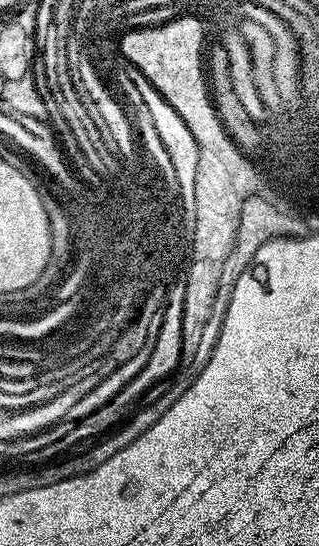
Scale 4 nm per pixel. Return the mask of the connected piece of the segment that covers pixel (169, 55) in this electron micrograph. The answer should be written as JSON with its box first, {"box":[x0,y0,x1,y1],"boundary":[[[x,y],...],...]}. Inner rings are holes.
{"box":[121,17,223,133],"boundary":[[[174,17],[161,25],[149,29],[131,29],[121,37],[121,56],[128,64],[133,65],[175,107],[179,119],[187,123],[191,133],[221,133],[223,123],[213,103],[213,95],[209,91],[209,79],[205,71],[204,47],[201,46],[200,17]]]}

